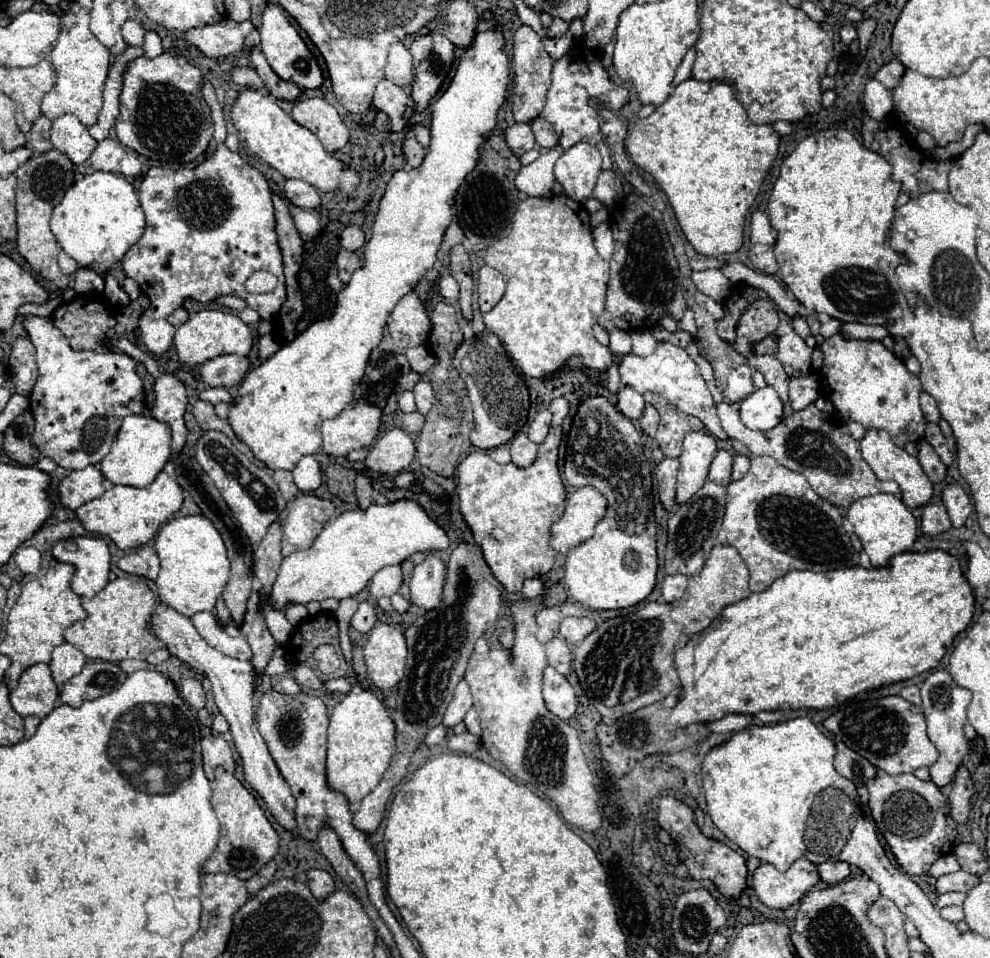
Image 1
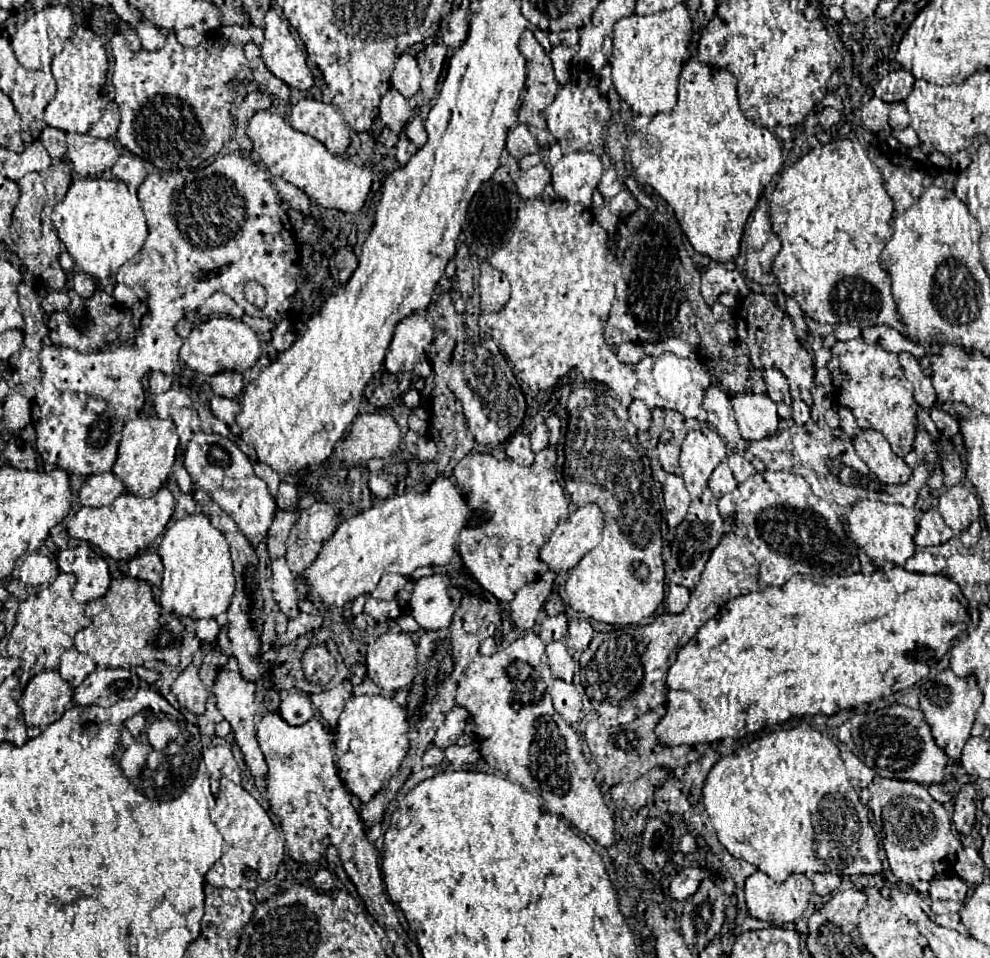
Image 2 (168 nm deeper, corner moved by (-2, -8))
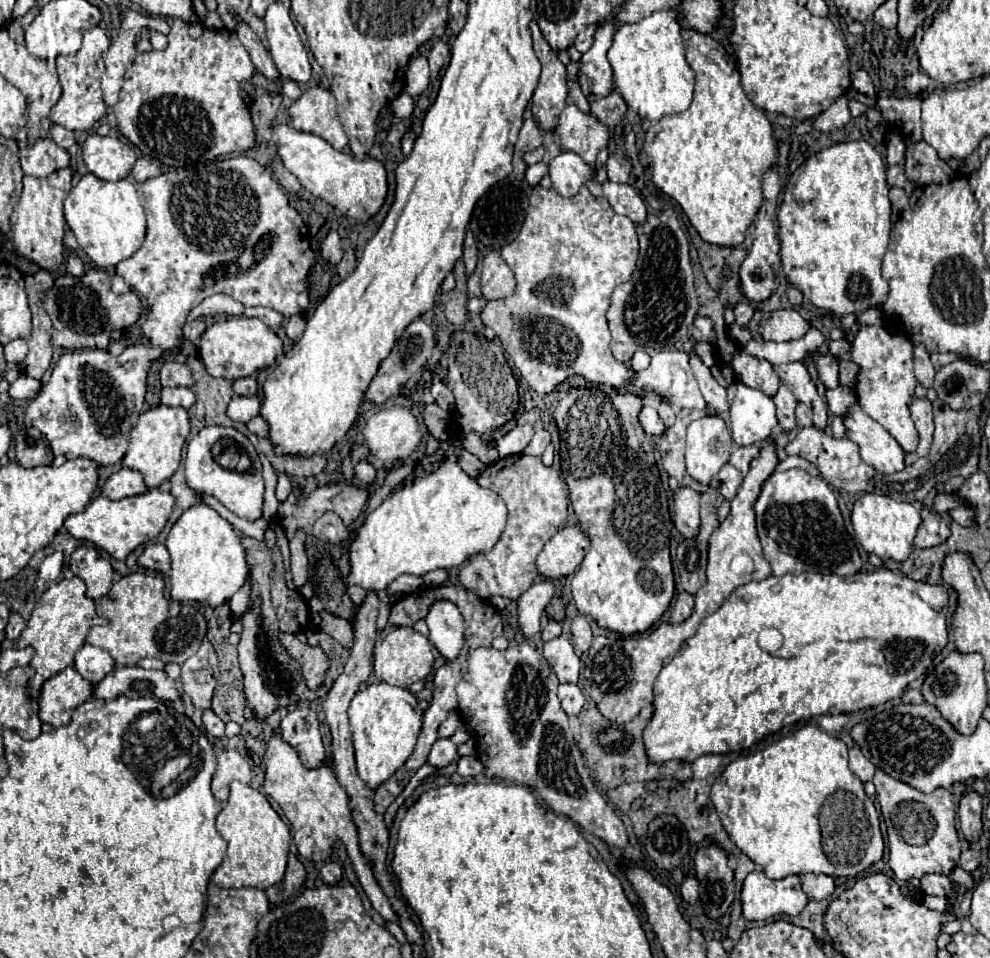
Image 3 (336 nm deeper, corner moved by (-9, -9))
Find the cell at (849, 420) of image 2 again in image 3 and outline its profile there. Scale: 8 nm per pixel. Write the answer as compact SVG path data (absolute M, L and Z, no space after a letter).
M836 387L834 391L826 391L828 409L838 417L848 417L850 407L856 403L856 393L852 387Z

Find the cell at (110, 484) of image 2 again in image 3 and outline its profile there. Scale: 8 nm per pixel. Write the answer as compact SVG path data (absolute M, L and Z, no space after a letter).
M122 467L120 471L112 473L106 479L106 483L102 485L102 497L110 499L110 501L120 501L124 497L140 495L144 491L146 491L146 487L144 487L142 475L128 467Z

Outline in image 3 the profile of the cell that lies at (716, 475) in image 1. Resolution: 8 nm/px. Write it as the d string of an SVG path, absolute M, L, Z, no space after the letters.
M726 463L726 465L712 477L710 487L718 489L724 499L732 501L734 495L736 495L736 491L738 491L738 487L742 485L742 479L744 479L742 473L740 473L736 467L732 467L730 463Z

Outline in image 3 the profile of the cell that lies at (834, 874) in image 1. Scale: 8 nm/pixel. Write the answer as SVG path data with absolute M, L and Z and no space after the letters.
M808 873L808 875L802 875L802 889L808 893L810 899L826 899L834 893L836 885L834 885L834 879L828 877L828 875L814 875L814 873Z

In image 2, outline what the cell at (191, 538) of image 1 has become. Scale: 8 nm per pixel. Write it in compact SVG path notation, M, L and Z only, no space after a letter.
M197 512L175 520L163 534L159 556L164 566L161 608L165 612L189 618L215 618L227 612L235 586L231 550L225 536L209 522L207 514Z

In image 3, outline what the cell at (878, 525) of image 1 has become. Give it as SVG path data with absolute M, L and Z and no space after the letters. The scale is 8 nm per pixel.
M864 493L860 499L856 499L852 507L852 525L860 545L868 553L874 553L884 561L892 559L904 563L910 557L910 553L914 551L914 537L920 521L920 511L912 503L898 503L890 497L874 493Z

